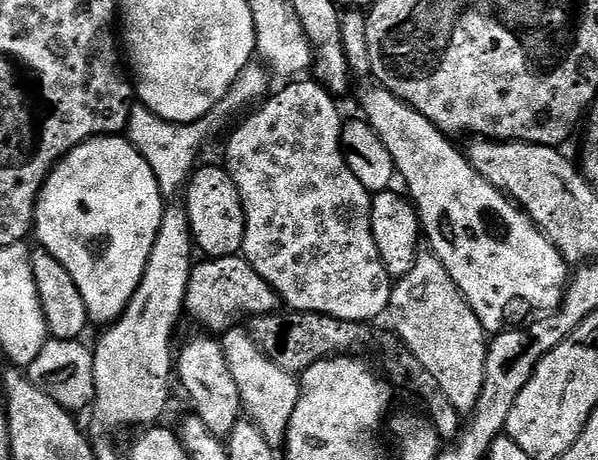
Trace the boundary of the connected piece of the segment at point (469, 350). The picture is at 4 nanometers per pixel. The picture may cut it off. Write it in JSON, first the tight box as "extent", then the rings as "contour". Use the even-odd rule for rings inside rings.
{"extent":[388,252,490,415],"contour":[[[417,252],[414,267],[410,267],[410,271],[406,271],[406,275],[402,275],[393,284],[388,313],[392,317],[391,328],[396,336],[412,352],[414,359],[418,359],[418,363],[422,363],[422,367],[426,367],[426,371],[434,375],[446,399],[450,399],[450,403],[461,415],[470,415],[478,403],[478,395],[482,395],[482,379],[486,379],[486,355],[490,337],[484,332],[478,315],[474,315],[470,303],[466,303],[462,291],[458,291],[454,279],[450,279],[450,271],[442,267],[435,253]]]}

